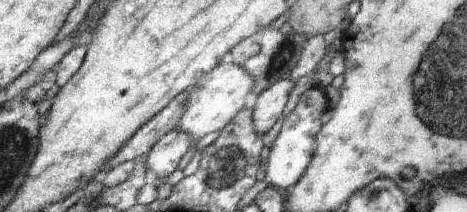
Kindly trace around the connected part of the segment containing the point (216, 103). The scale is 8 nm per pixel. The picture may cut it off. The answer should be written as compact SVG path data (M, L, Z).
M219 64L205 80L189 90L190 102L177 129L188 132L194 138L194 146L199 138L207 136L209 132L220 133L247 106L245 98L254 93L255 87L255 77L243 64Z

